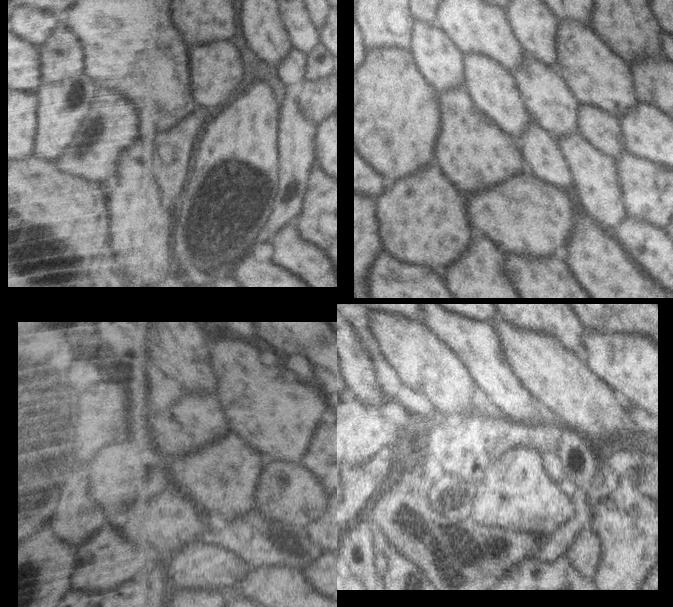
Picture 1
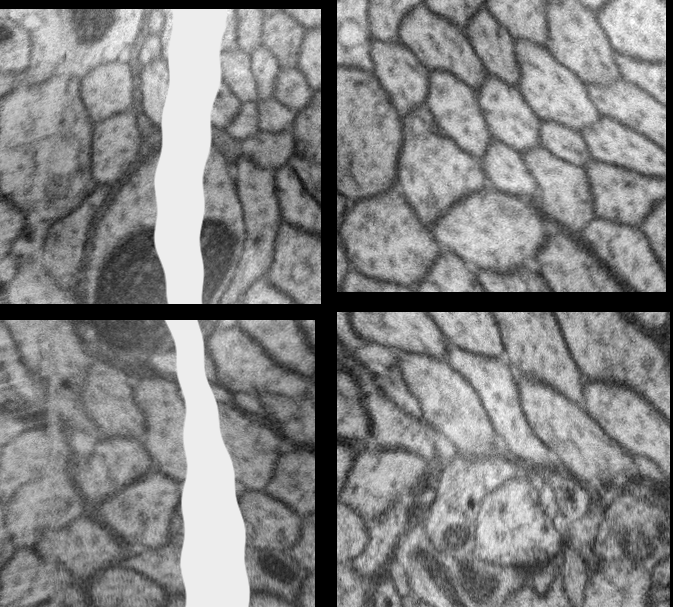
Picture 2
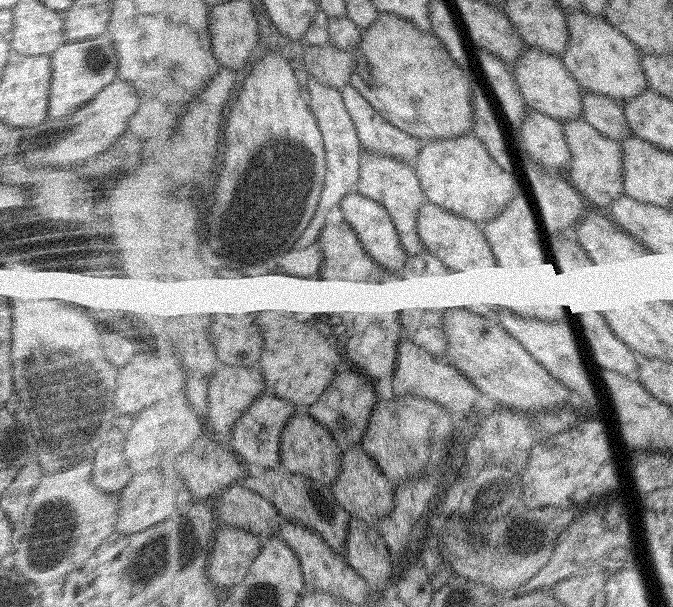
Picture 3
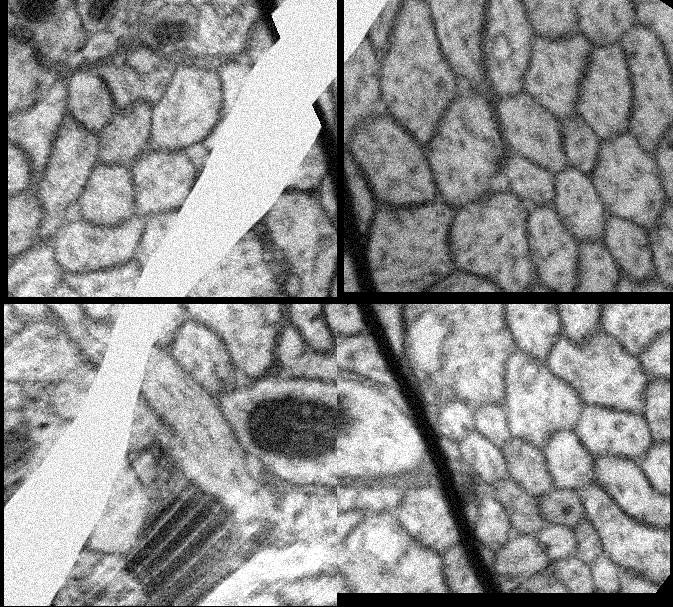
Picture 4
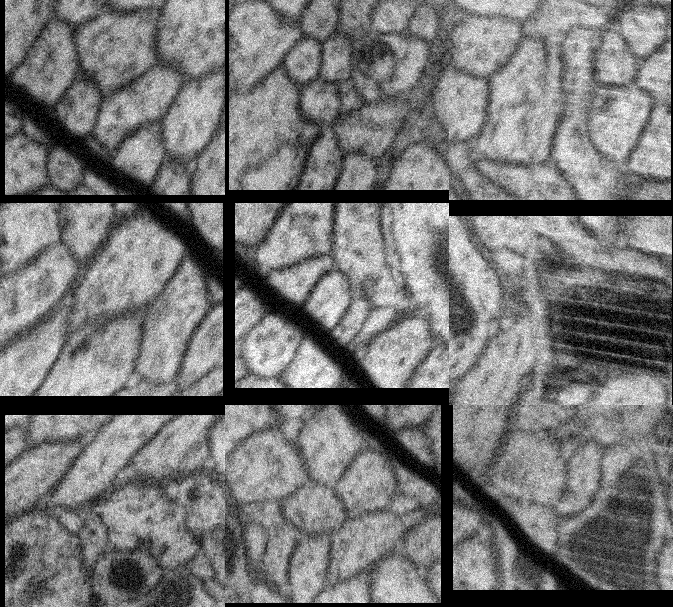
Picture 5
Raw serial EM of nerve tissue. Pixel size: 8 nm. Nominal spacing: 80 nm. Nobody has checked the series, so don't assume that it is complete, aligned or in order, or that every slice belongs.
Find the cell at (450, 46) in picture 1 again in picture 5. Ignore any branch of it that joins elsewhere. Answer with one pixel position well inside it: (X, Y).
(191, 122)

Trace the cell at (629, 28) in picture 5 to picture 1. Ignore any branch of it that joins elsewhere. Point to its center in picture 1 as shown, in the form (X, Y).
(30, 24)

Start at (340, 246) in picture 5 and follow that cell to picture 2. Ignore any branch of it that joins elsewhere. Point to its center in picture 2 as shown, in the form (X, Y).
(255, 187)

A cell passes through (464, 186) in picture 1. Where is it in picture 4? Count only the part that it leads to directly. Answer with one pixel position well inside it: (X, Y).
(488, 238)

